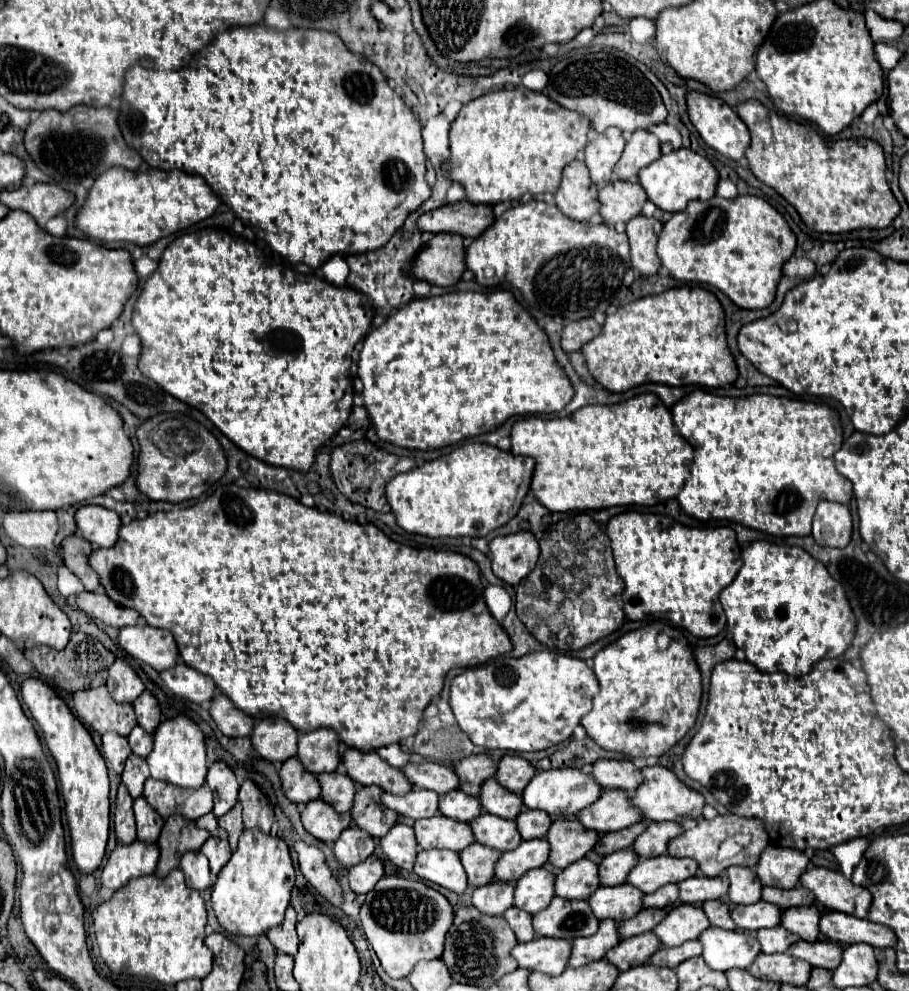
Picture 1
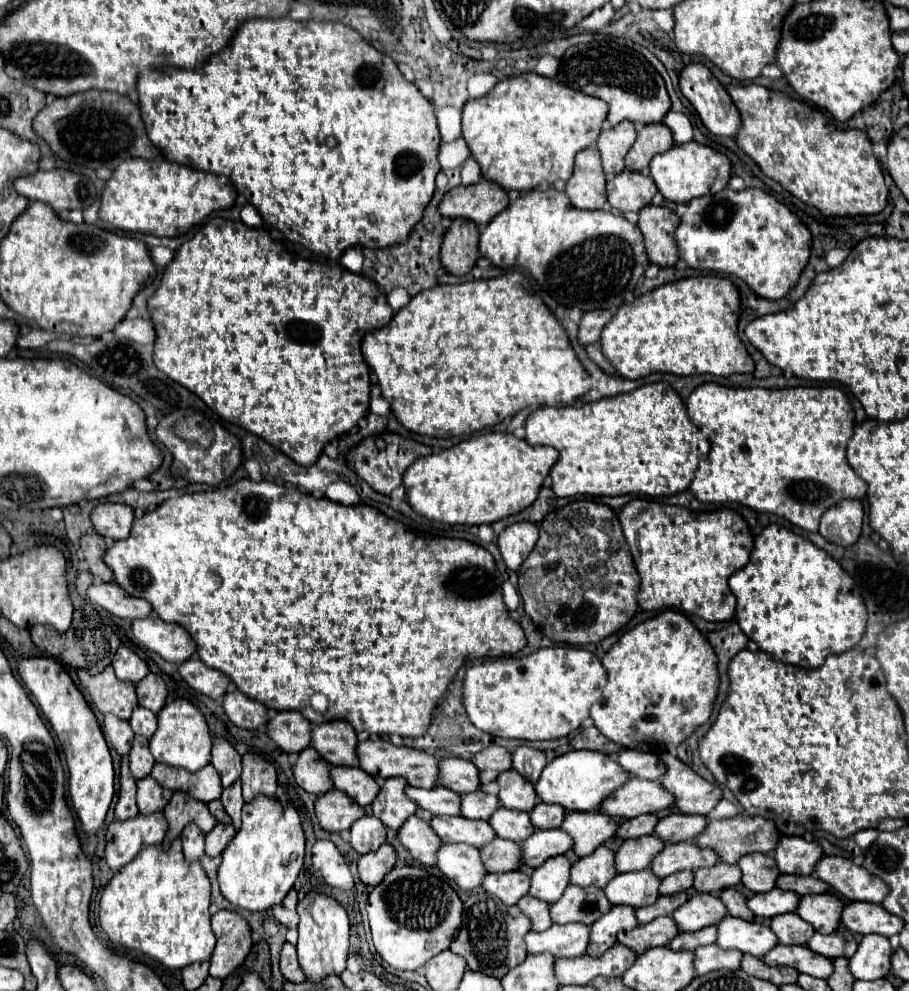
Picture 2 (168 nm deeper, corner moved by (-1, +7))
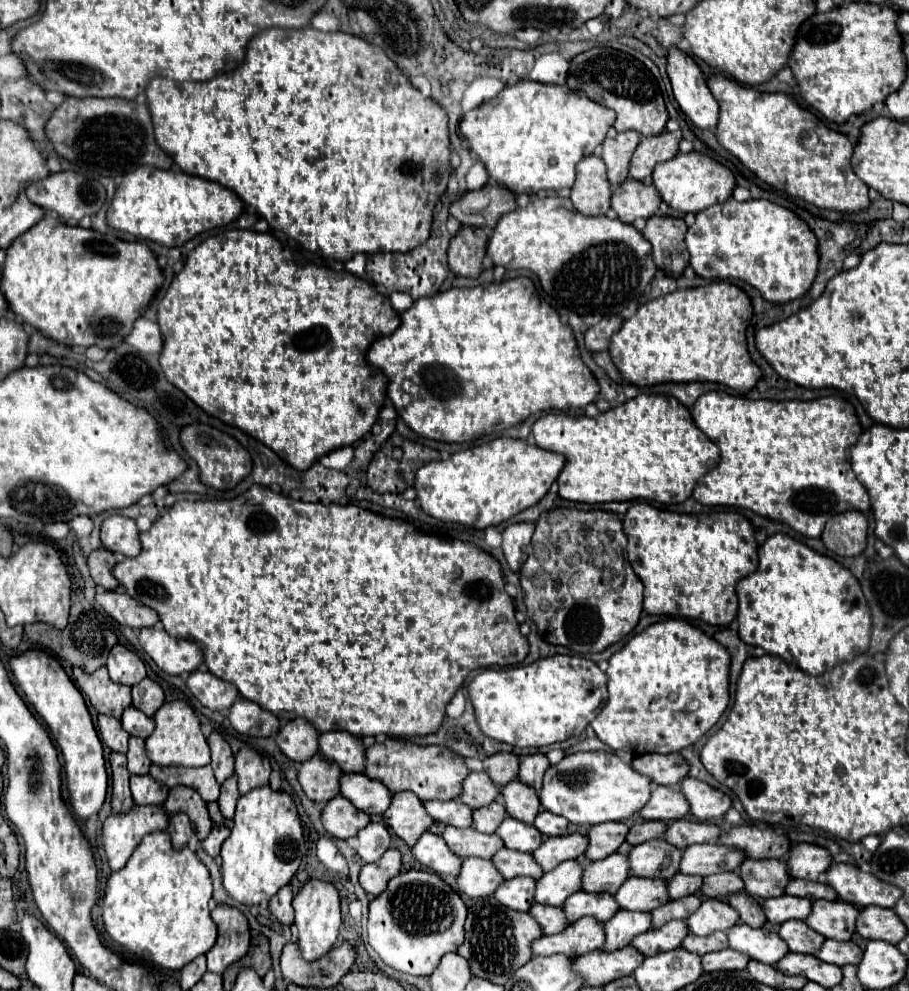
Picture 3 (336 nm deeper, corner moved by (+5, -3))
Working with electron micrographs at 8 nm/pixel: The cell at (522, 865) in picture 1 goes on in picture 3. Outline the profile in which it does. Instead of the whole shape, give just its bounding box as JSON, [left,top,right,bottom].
[532,833,586,873]

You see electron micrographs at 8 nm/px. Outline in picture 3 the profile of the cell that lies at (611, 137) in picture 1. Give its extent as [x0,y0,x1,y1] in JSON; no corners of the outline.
[600,131,640,187]

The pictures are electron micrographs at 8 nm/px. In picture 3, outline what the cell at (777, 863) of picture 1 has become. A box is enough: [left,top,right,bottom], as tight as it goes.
[786,843,832,881]

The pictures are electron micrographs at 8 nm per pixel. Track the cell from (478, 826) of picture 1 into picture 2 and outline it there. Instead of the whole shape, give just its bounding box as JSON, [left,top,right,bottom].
[488,807,536,843]

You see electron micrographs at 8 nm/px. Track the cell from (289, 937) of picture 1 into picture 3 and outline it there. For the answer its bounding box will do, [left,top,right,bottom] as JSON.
[270,887,294,925]

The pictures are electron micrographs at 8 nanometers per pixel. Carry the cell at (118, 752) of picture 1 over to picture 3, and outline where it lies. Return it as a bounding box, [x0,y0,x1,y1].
[98,715,128,753]

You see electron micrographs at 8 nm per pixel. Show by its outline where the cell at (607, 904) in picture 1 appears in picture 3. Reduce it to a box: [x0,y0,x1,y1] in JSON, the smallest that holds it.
[614,877,668,911]

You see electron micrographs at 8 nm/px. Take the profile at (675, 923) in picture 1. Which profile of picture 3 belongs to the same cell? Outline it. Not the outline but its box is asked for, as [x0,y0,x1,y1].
[686,899,738,935]

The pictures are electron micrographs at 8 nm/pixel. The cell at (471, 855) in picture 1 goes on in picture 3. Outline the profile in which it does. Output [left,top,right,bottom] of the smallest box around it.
[492,847,542,879]

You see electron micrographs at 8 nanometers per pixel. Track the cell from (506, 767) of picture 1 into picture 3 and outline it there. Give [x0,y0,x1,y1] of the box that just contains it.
[518,753,550,791]

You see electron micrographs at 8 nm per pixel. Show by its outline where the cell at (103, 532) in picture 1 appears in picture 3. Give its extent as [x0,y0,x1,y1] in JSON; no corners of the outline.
[100,515,140,557]

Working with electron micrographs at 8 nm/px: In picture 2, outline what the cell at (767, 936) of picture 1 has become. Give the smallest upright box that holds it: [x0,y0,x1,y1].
[770,913,816,945]

